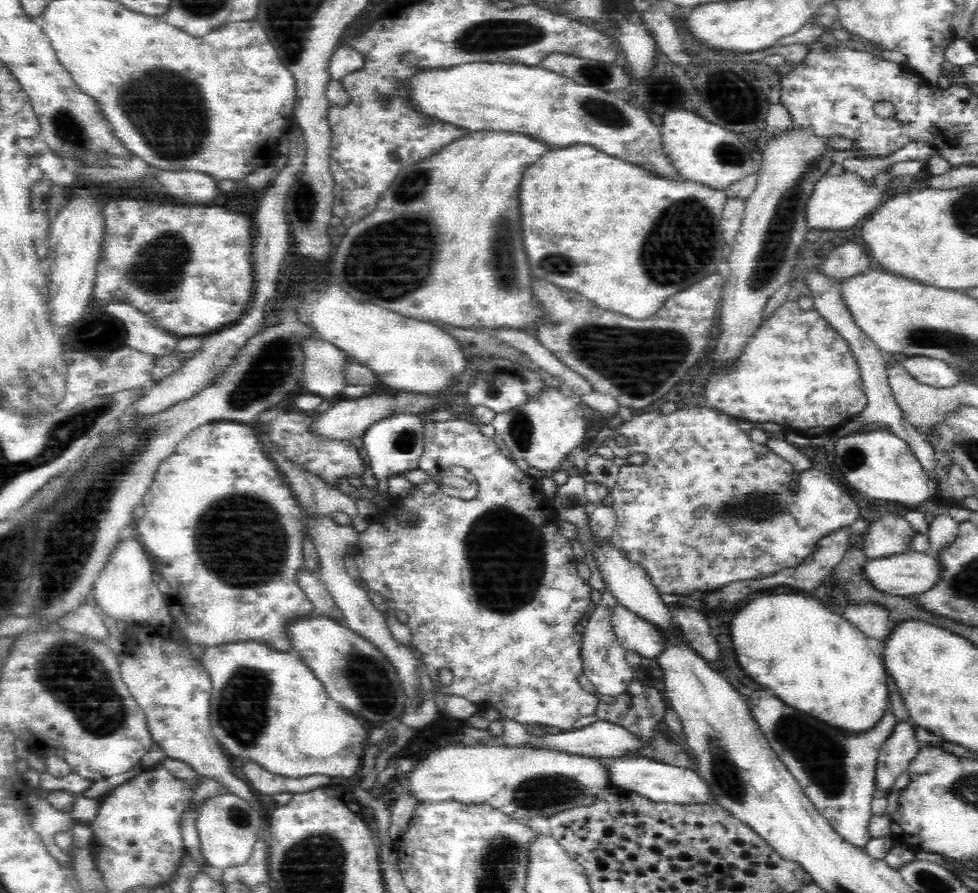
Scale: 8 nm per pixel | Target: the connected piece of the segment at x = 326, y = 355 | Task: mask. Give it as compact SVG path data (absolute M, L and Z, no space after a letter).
M310 337L303 342L303 348L307 356L302 371L306 391L318 396L334 396L348 386L344 368L350 364L350 355L320 337Z

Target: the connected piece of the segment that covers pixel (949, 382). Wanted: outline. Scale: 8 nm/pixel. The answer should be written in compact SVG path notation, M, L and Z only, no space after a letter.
M908 357L901 364L918 382L935 388L952 387L961 380L954 368L936 358Z

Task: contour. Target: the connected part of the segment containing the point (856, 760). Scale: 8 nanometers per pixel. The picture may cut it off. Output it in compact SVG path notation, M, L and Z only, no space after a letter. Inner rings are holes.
M754 692L752 698L748 697L748 708L771 750L793 774L820 816L828 819L832 829L849 845L864 849L873 838L868 824L874 815L871 803L878 798L875 774L879 752L899 723L896 715L888 709L884 722L876 730L868 730L868 734L840 734L840 730L832 730L832 725L816 722L816 718L784 704L768 692Z

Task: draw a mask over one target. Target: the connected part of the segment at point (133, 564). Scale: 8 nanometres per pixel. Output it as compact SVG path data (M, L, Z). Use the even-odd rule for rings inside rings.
M133 531L126 533L126 538L120 538L116 550L112 550L108 562L104 564L90 592L91 601L96 602L102 615L115 618L120 625L133 624L168 624L172 622L170 607L164 593L152 581L152 562L148 560L140 537Z

